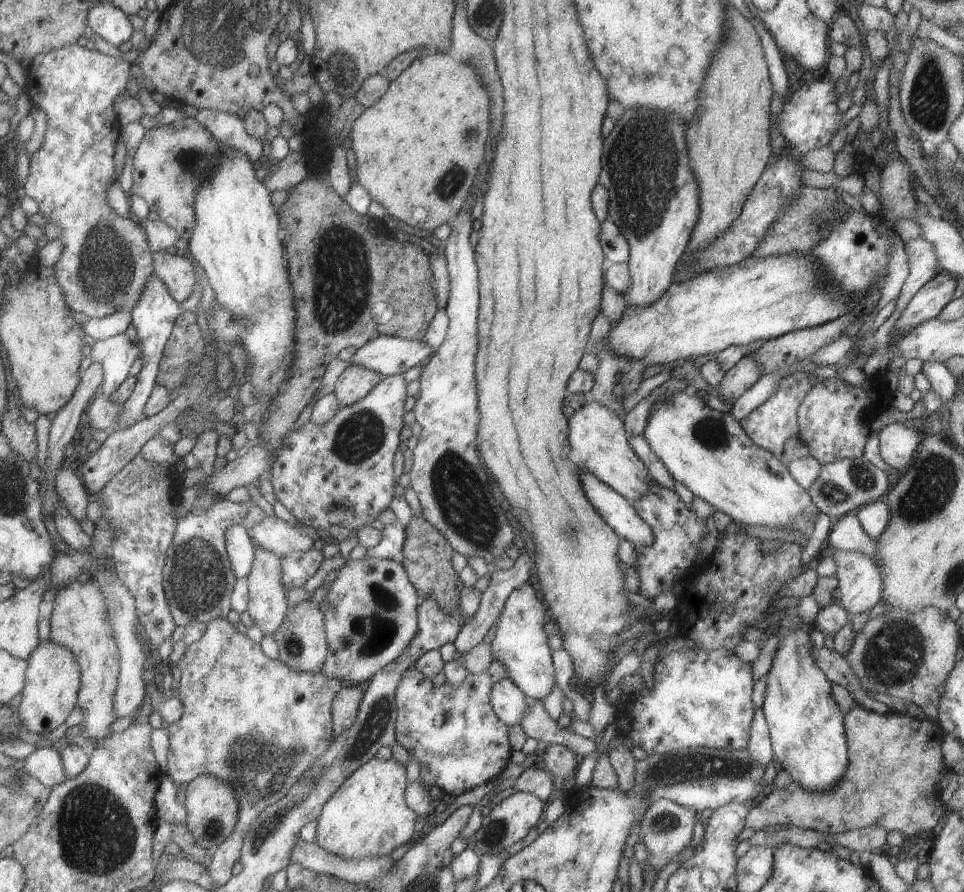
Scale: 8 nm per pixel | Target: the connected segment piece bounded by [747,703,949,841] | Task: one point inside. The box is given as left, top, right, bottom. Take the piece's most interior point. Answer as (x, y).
(895, 768)

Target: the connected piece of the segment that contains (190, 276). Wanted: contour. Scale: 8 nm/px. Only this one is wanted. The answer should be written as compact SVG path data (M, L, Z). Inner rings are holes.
M153 252L156 276L164 282L170 296L177 302L184 302L193 292L196 284L196 268L190 257L169 253Z

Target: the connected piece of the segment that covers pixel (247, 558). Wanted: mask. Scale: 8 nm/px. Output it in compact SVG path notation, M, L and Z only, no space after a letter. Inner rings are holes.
M234 522L225 532L227 553L236 578L246 578L254 562L254 544L247 527L242 522Z

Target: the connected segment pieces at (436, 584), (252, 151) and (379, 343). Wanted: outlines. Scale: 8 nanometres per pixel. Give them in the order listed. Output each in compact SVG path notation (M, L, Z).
M420 514L410 518L408 526L405 527L405 533L403 565L410 582L416 587L420 596L424 596L426 600L428 598L436 600L438 606L446 612L446 616L456 614L458 604L460 604L460 594L462 594L465 586L452 566L452 554L454 554L452 545L444 538L443 534L440 534L440 531L435 526L432 526Z
M202 109L199 110L196 119L214 135L216 141L228 144L230 148L242 152L252 162L258 161L267 150L267 143L250 136L245 129L244 119L236 114Z
M382 335L357 349L348 362L351 365L368 367L368 370L379 372L385 377L388 375L402 375L406 370L415 367L432 354L432 347L426 342Z

